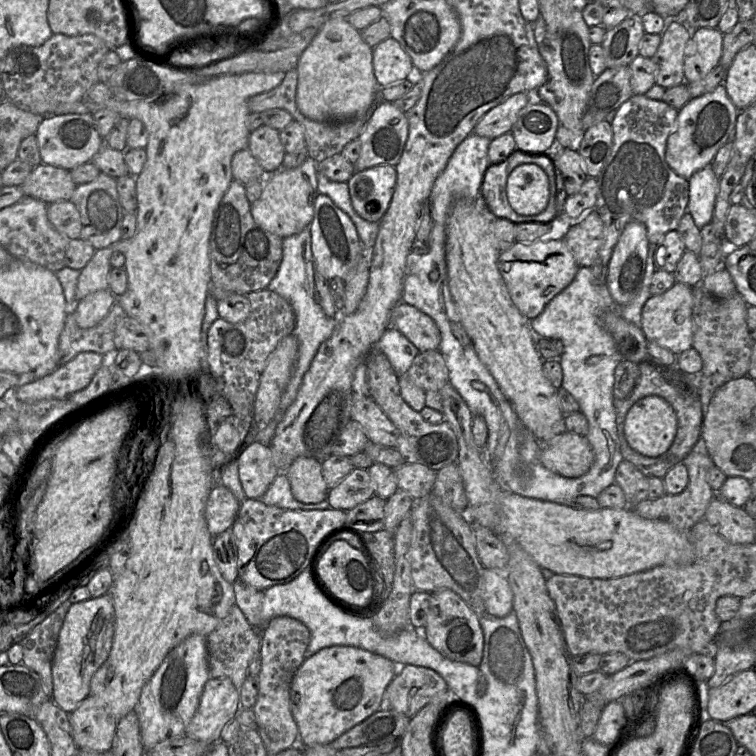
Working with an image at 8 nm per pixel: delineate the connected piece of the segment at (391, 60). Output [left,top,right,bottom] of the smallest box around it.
[373,37,416,87]

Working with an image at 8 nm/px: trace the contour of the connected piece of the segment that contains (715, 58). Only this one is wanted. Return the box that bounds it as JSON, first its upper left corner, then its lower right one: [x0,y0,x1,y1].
[684,28,723,84]

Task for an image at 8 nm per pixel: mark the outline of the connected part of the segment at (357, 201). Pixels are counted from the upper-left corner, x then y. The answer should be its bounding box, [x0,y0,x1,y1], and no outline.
[347,165,396,222]

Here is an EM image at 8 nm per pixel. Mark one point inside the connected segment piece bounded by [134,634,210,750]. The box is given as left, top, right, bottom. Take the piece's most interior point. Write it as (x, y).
(169, 700)

